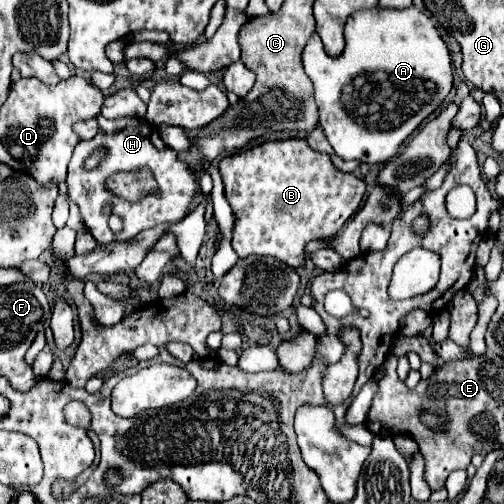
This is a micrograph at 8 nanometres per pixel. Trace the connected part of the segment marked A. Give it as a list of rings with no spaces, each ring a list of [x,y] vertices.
[[[377,6],[355,12],[345,24],[345,50],[339,56],[329,56],[321,38],[313,34],[303,48],[303,66],[315,88],[319,126],[335,154],[343,160],[359,160],[365,164],[385,164],[391,160],[403,140],[447,98],[453,86],[449,50],[431,18],[415,6],[405,10]]]

